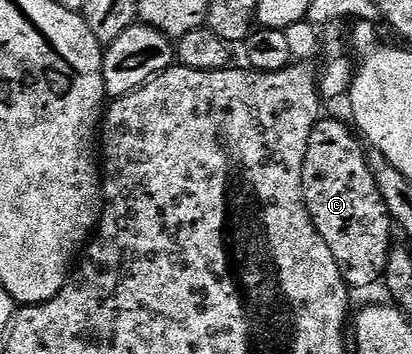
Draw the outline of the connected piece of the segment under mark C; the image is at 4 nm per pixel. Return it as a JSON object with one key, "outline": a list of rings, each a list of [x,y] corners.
{"outline":[[[321,118],[312,127],[304,146],[304,161],[300,164],[300,195],[313,226],[330,248],[345,281],[355,286],[366,283],[375,272],[377,275],[394,225],[376,189],[366,154],[360,150],[361,141],[345,124]]]}

